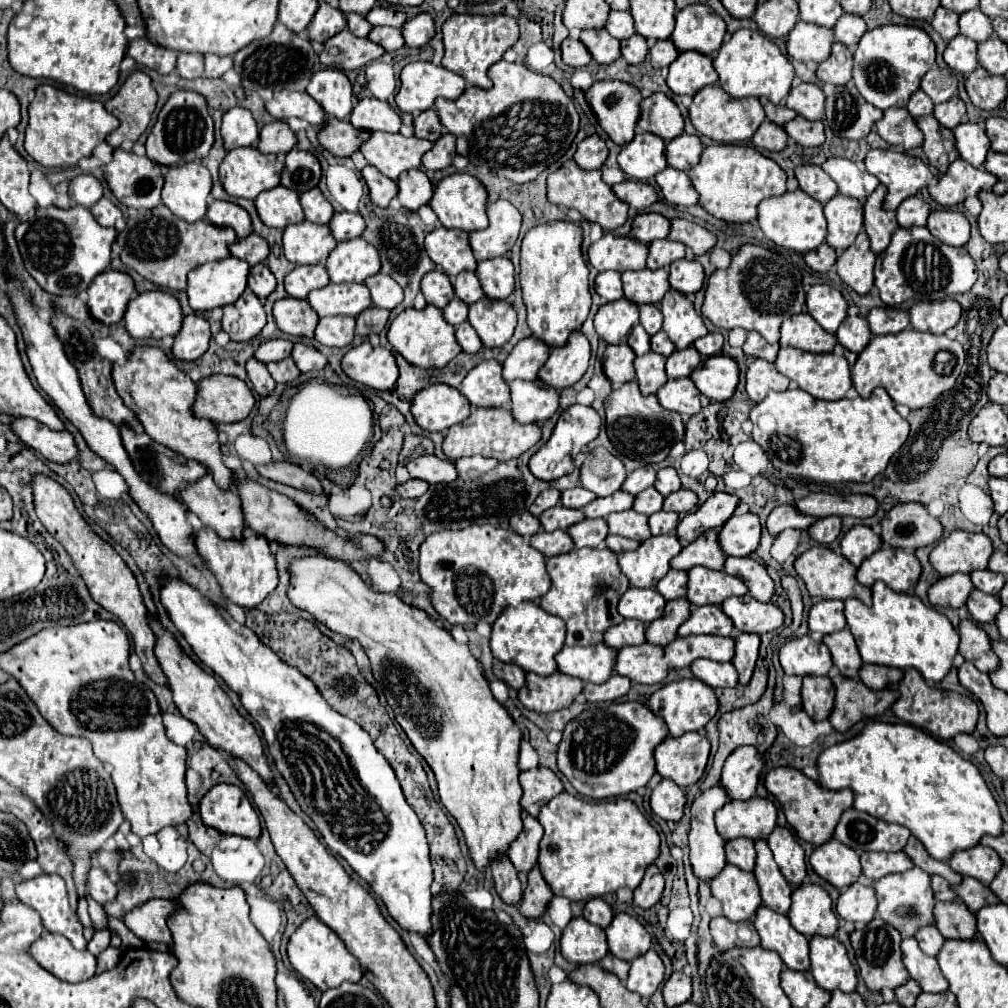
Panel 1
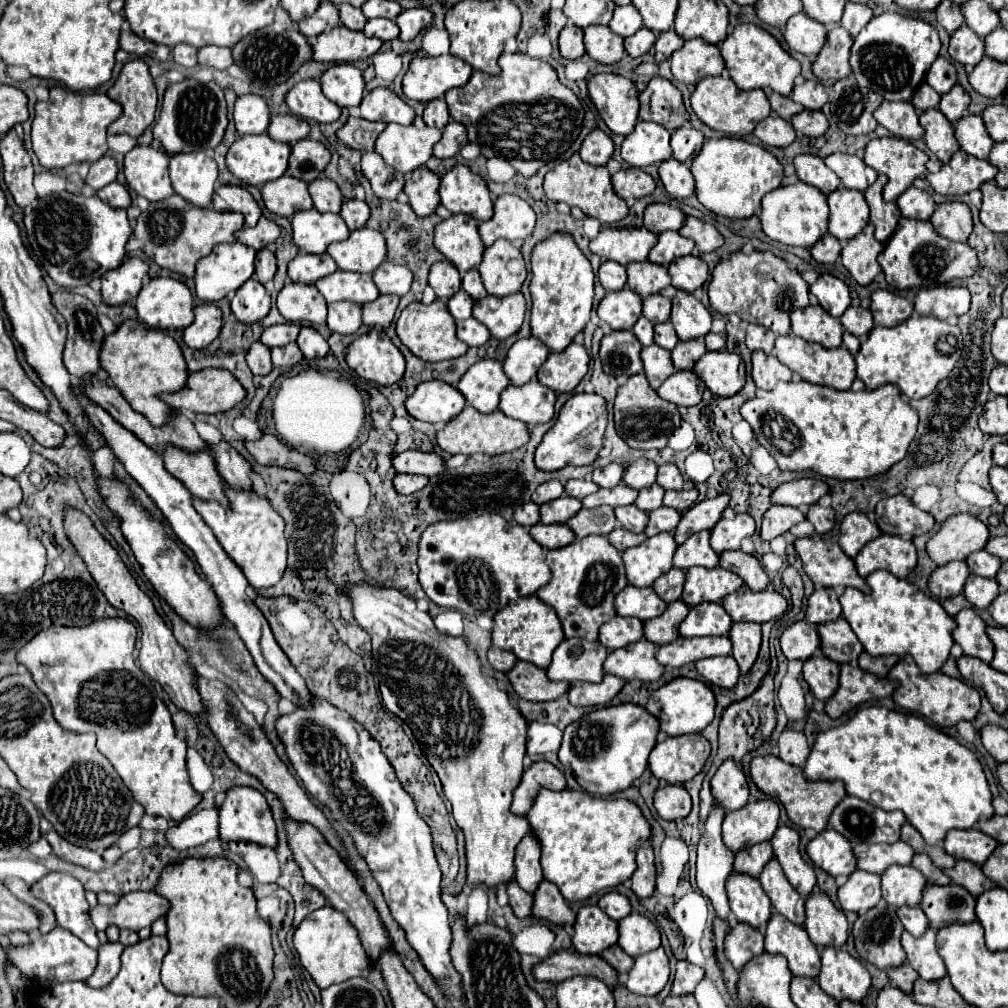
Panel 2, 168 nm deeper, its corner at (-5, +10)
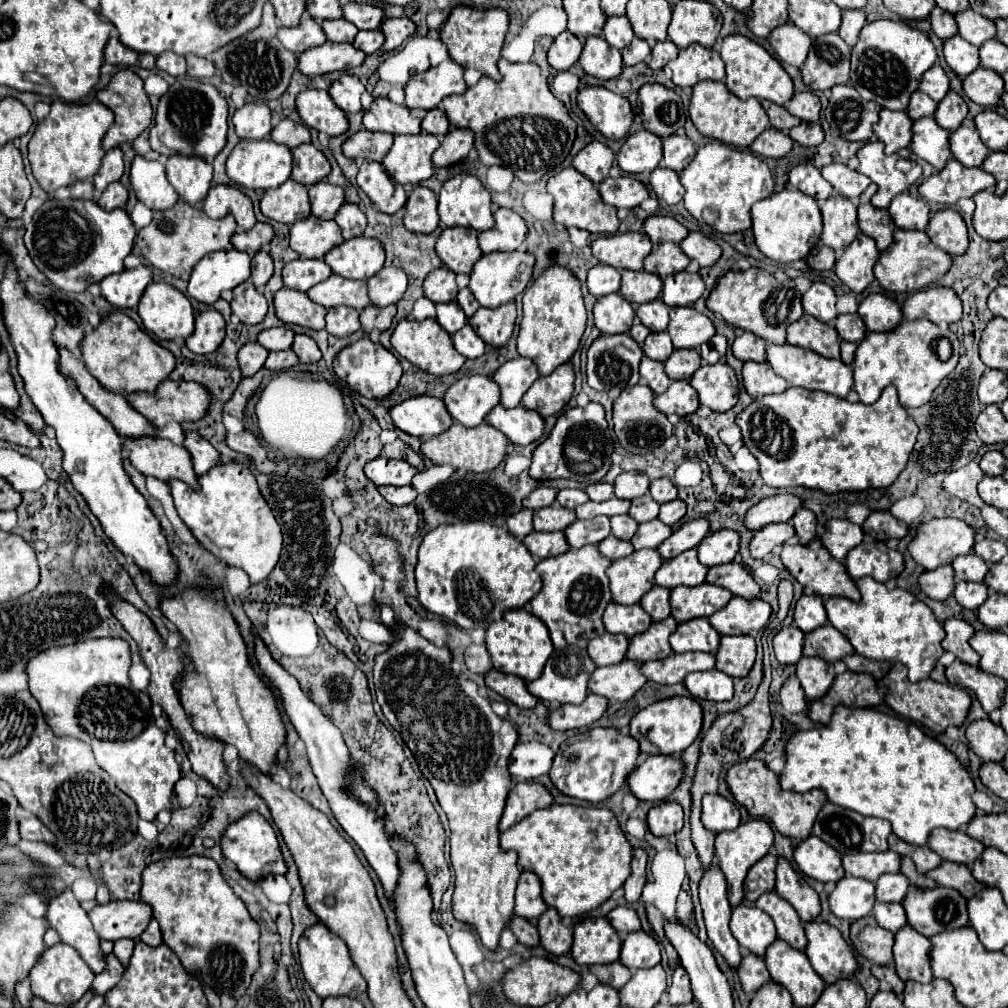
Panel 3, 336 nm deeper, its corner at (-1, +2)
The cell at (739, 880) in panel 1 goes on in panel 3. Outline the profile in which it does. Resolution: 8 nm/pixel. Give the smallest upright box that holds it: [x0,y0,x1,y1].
[731,902,777,956]

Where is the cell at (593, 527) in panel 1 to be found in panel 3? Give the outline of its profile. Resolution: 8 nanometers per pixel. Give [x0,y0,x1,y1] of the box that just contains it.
[565,516,611,550]

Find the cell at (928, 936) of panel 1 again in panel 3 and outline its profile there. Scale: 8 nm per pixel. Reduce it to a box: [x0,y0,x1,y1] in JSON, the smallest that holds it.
[873,902,907,932]

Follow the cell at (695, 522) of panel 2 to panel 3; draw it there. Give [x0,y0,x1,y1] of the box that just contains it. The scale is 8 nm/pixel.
[657,518,709,560]

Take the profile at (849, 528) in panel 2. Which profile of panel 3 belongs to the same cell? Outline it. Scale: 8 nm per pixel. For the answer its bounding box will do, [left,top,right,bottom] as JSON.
[821,520,865,562]

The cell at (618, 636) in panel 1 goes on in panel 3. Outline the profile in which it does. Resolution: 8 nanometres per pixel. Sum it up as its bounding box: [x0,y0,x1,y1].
[587,632,629,666]

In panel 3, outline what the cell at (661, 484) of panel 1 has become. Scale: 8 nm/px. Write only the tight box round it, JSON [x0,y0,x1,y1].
[649,478,677,504]

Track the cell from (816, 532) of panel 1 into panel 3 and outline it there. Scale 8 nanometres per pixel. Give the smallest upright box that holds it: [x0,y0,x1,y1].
[793,508,817,544]

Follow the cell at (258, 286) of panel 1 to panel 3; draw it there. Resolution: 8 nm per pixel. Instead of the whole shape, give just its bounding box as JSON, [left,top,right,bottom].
[251,252,273,288]

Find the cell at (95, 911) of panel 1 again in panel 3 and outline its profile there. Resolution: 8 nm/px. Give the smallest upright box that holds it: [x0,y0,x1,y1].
[91,954,123,994]

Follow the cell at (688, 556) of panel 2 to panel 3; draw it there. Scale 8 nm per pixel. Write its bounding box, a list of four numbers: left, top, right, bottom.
[655,550,709,588]

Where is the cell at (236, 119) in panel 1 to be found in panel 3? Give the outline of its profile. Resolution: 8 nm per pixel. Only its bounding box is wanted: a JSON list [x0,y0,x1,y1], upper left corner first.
[233,102,271,140]

